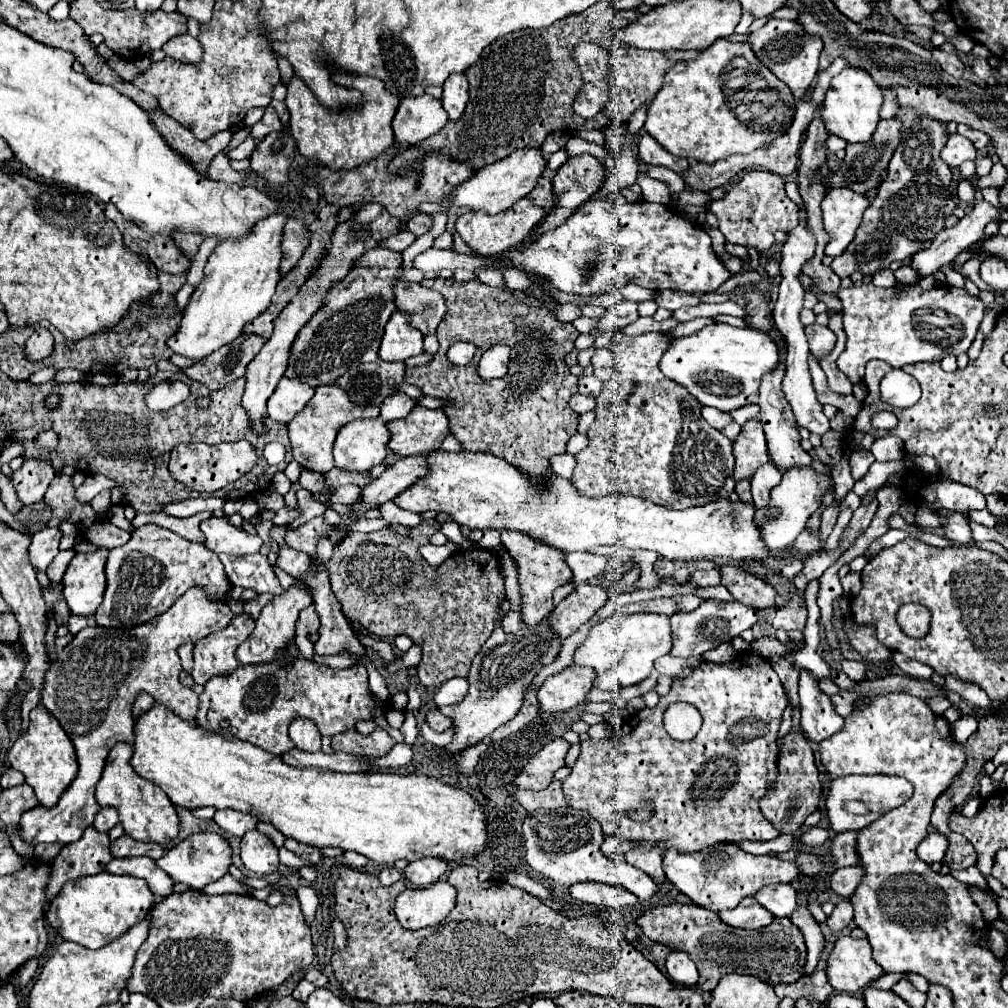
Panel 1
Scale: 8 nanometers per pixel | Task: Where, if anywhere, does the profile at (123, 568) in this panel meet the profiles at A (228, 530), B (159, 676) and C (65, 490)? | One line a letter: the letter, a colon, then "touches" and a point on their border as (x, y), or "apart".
A: touches (210, 549)
B: touches (165, 610)
C: touches (123, 544)

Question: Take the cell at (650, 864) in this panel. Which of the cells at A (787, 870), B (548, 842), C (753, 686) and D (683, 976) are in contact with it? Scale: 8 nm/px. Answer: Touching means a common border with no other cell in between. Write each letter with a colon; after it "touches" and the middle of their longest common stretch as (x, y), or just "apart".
A: touches (662, 867)
B: touches (646, 874)
C: touches (650, 845)
D: apart

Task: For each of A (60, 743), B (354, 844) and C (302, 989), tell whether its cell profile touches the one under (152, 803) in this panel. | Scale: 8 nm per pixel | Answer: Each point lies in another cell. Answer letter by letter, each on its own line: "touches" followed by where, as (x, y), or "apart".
A: apart
B: touches (150, 780)
C: apart

